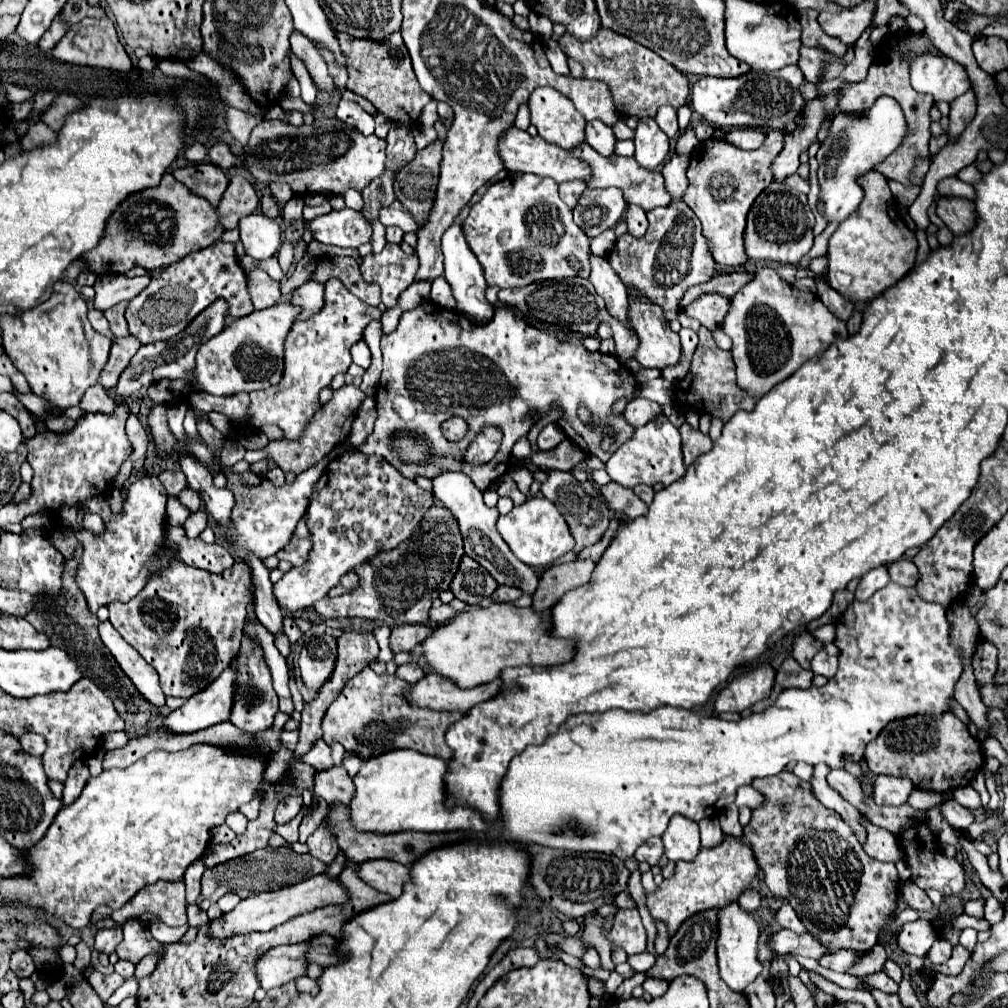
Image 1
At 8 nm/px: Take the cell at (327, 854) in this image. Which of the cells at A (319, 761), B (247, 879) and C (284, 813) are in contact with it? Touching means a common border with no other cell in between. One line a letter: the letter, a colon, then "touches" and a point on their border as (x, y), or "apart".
A: apart
B: touches (317, 859)
C: apart

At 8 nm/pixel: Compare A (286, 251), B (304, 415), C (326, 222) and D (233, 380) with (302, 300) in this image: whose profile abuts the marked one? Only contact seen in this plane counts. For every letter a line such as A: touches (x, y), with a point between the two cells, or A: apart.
A: apart
B: touches (318, 310)
C: apart
D: touches (295, 306)

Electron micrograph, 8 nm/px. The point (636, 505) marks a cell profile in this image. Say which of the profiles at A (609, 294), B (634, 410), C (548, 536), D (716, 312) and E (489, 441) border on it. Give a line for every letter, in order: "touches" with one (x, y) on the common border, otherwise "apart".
A: apart
B: apart
C: apart
D: apart
E: apart

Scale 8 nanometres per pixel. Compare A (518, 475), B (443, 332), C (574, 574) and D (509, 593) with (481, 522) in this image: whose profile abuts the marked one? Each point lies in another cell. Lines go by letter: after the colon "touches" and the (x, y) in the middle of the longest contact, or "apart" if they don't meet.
A: apart
B: touches (459, 471)
C: touches (536, 584)
D: touches (513, 586)

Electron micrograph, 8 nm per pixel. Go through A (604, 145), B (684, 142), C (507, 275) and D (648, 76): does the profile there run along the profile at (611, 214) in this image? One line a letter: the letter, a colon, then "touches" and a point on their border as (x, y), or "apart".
A: apart
B: apart
C: touches (578, 225)
D: apart

